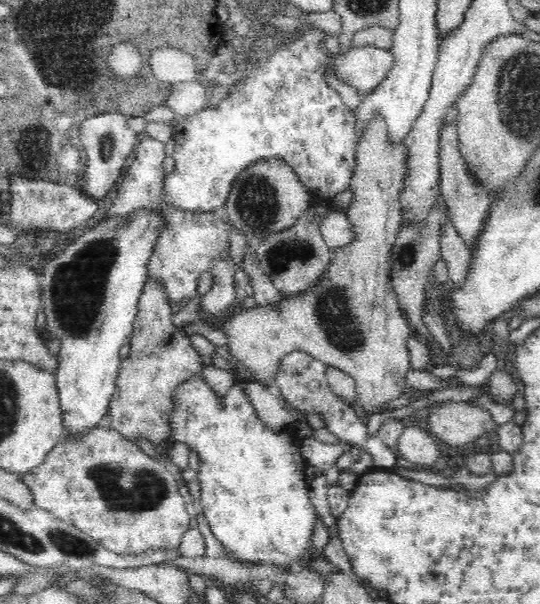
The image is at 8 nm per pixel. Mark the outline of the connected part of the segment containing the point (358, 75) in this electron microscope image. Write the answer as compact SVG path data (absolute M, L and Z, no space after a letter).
M376 46L353 47L333 57L333 75L353 87L361 101L372 93L393 67L393 54Z

